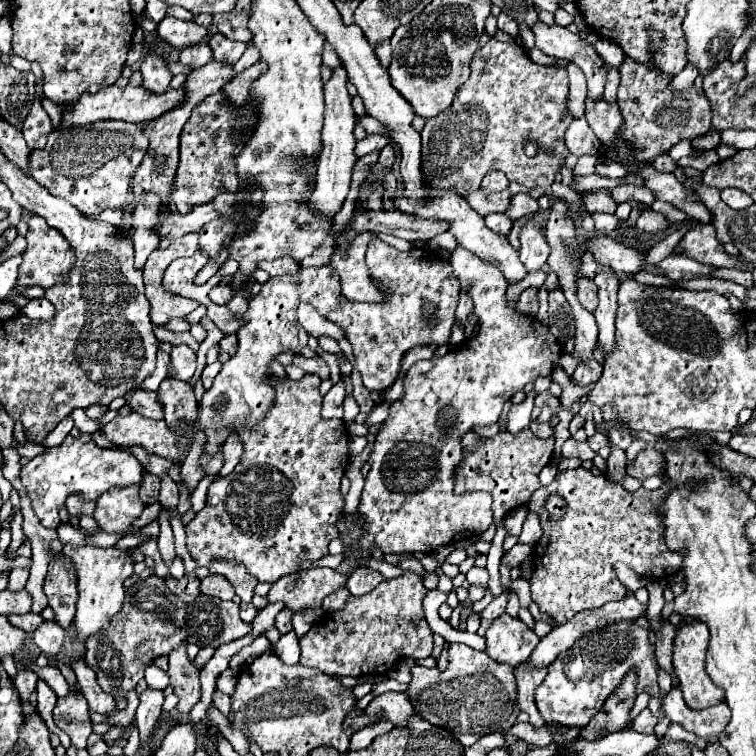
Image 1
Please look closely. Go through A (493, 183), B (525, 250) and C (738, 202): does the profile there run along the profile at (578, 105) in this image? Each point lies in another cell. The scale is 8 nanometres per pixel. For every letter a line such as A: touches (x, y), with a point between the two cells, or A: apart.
A: apart
B: apart
C: apart

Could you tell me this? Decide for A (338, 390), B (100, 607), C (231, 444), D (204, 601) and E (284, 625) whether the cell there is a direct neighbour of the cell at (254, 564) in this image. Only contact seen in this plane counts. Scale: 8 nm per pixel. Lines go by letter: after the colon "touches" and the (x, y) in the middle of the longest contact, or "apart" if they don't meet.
A: touches (325, 416)
B: apart
C: touches (240, 457)
D: apart
E: apart

